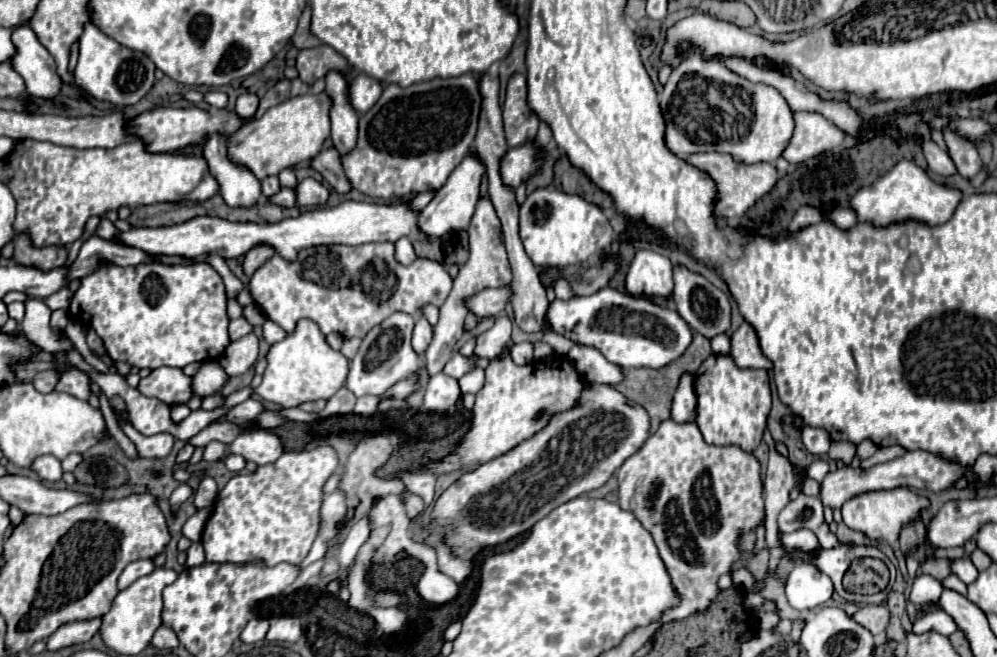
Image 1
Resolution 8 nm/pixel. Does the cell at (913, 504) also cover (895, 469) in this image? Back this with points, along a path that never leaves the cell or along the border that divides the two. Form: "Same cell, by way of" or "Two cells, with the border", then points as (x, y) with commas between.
Two cells, with the border (841, 509), (850, 498), (855, 498), (866, 492), (891, 490), (899, 487), (908, 487), (915, 490)

